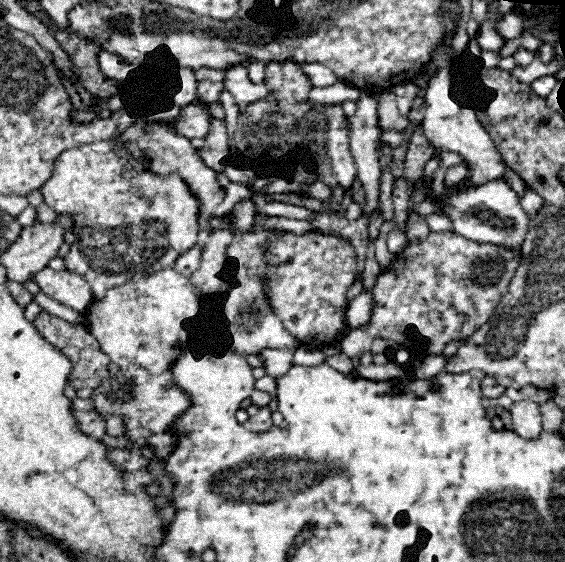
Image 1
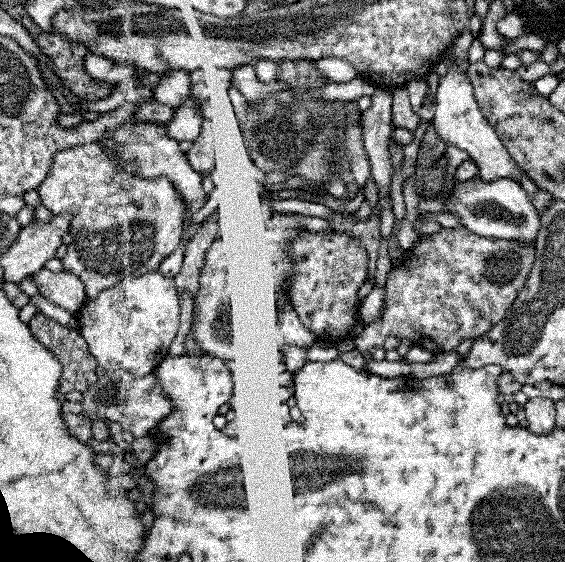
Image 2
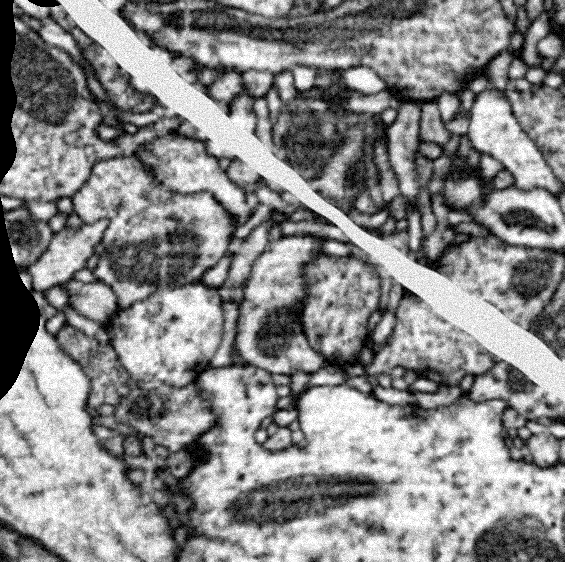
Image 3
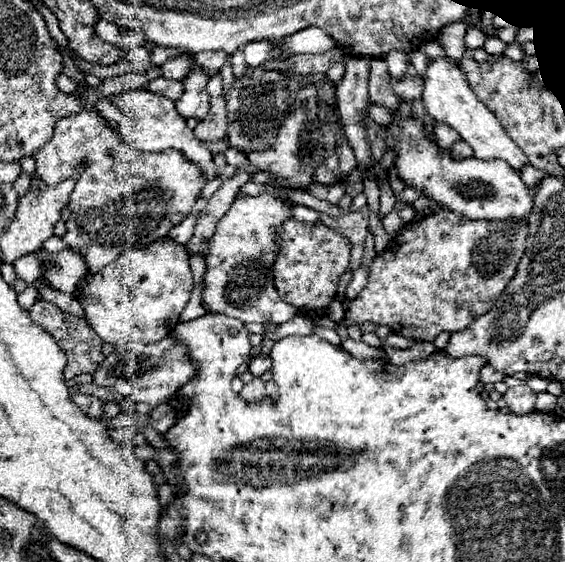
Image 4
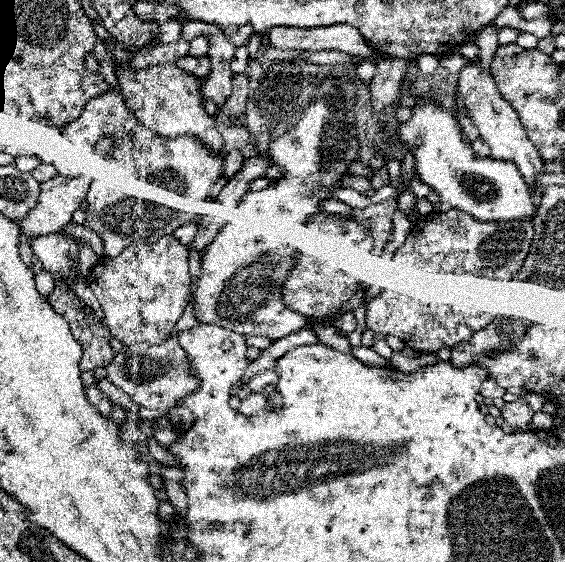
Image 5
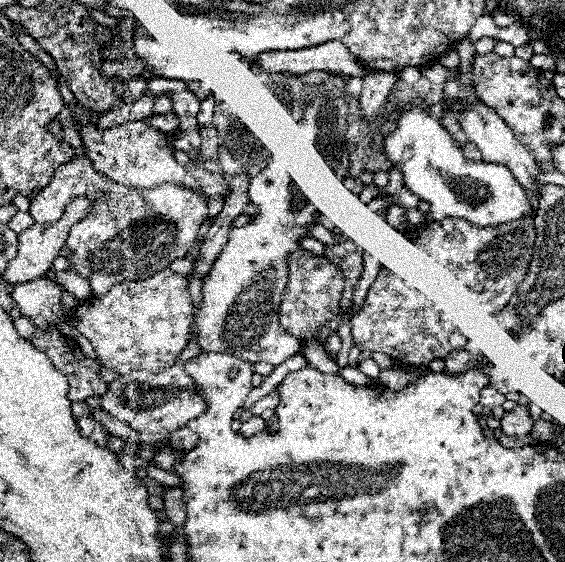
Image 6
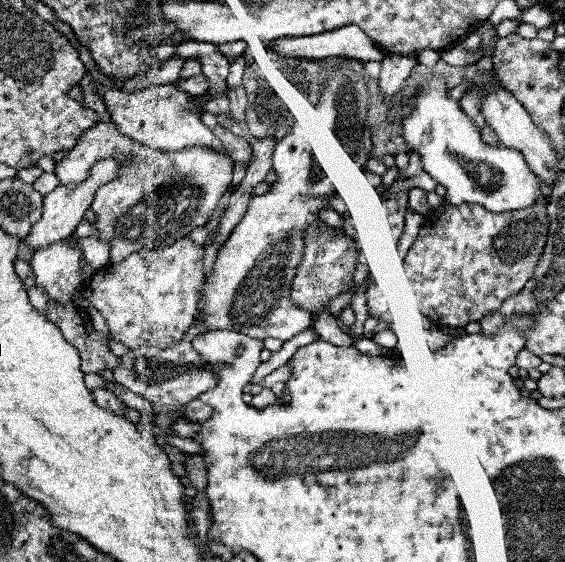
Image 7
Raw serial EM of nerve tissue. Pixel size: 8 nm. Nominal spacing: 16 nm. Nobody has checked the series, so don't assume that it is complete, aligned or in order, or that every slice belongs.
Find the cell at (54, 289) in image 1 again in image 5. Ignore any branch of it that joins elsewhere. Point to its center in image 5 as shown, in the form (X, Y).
(87, 258)

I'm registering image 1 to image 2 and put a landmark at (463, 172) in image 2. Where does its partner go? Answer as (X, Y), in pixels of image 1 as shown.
(453, 174)

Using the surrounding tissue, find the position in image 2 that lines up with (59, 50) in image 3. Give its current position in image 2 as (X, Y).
(10, 40)

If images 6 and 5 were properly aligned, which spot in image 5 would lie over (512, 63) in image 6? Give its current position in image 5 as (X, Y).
(535, 55)

